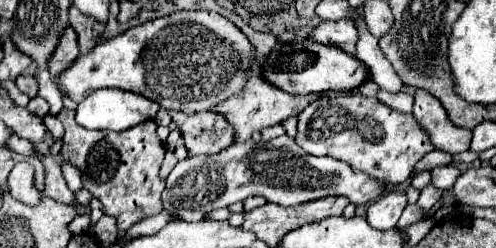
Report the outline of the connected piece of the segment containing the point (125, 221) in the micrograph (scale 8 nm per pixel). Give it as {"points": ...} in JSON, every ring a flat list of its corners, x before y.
{"points":[[62,108,58,120,64,124,64,144,62,158,72,162,82,172,82,186,92,192,104,206,104,214,116,218,118,230,128,230,132,224,154,216,162,210,160,194,164,182,158,176,160,164,164,160,164,144,156,134,158,124,144,122,124,132,108,130,86,130,74,120,74,110]]}

